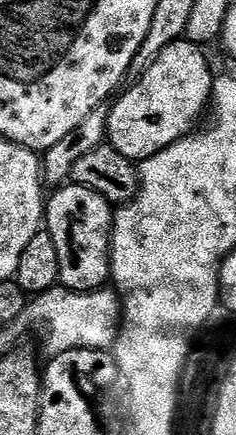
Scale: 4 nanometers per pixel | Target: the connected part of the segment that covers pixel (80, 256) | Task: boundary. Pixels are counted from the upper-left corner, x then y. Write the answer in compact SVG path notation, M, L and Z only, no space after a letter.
M73 182L59 187L54 197L46 200L46 211L44 213L44 228L49 232L52 242L56 242L56 254L60 254L60 274L58 275L61 287L71 288L73 292L96 292L110 280L110 231L114 228L115 209L96 190L85 188Z

